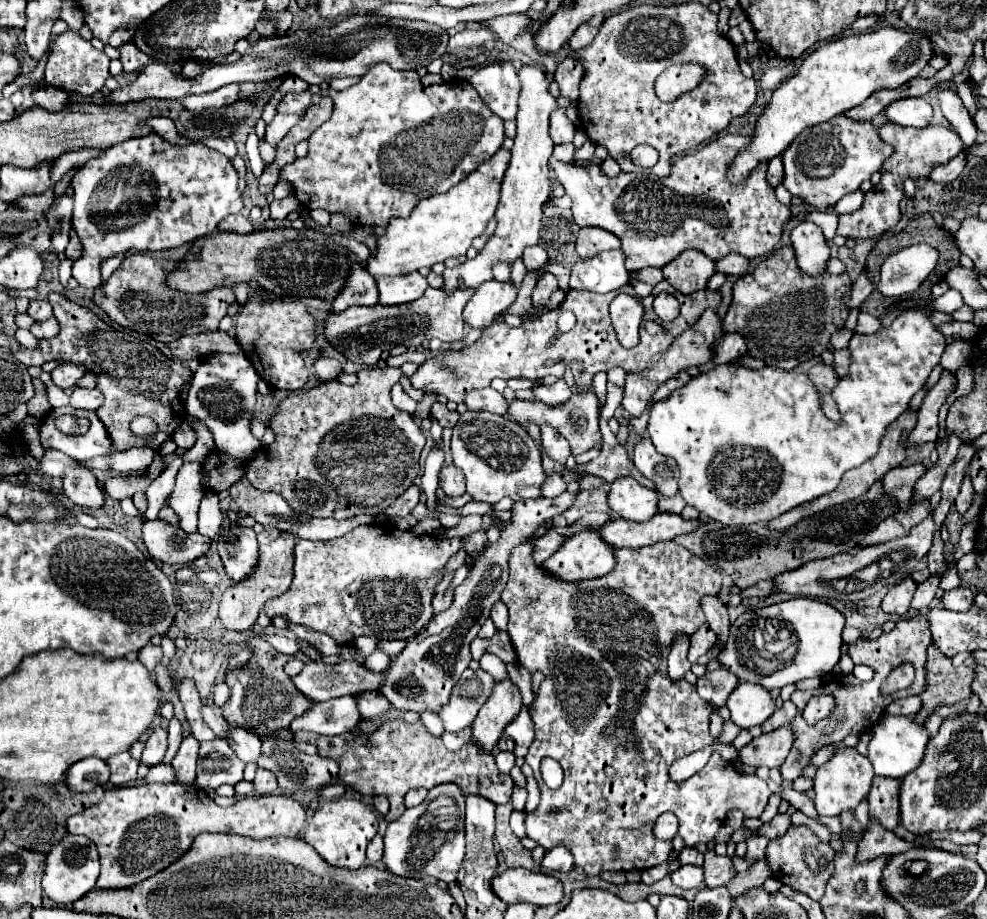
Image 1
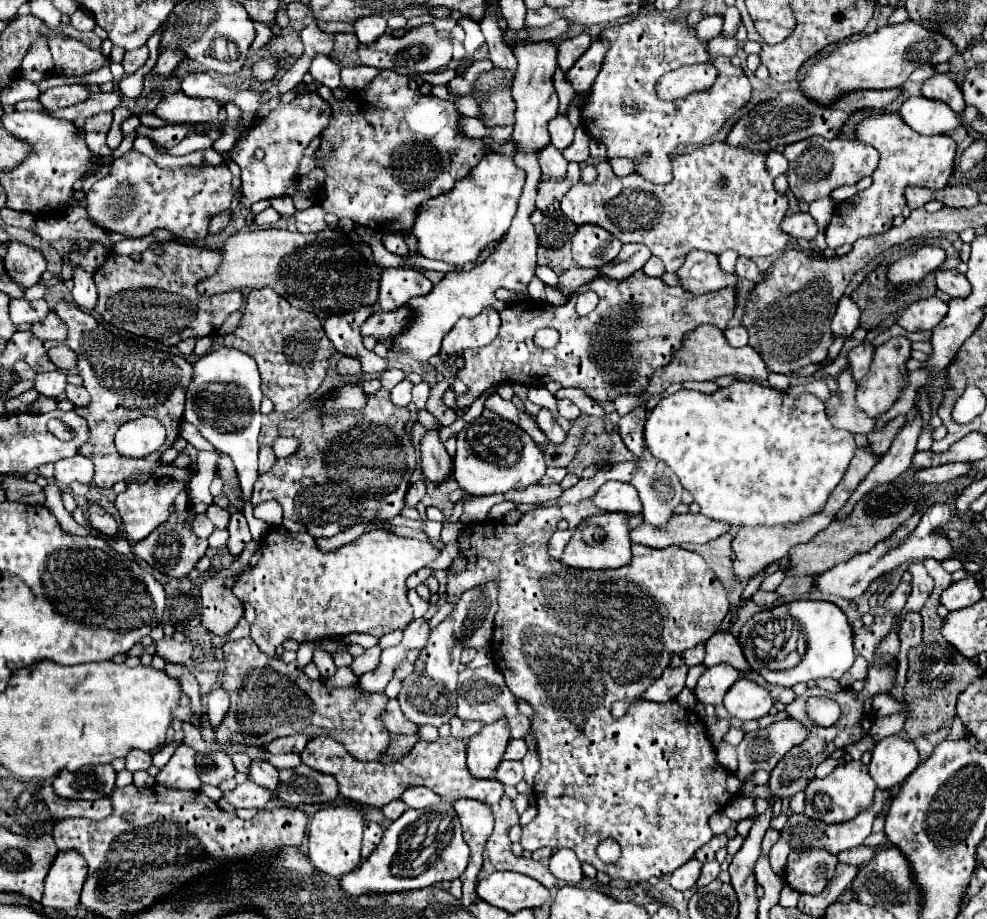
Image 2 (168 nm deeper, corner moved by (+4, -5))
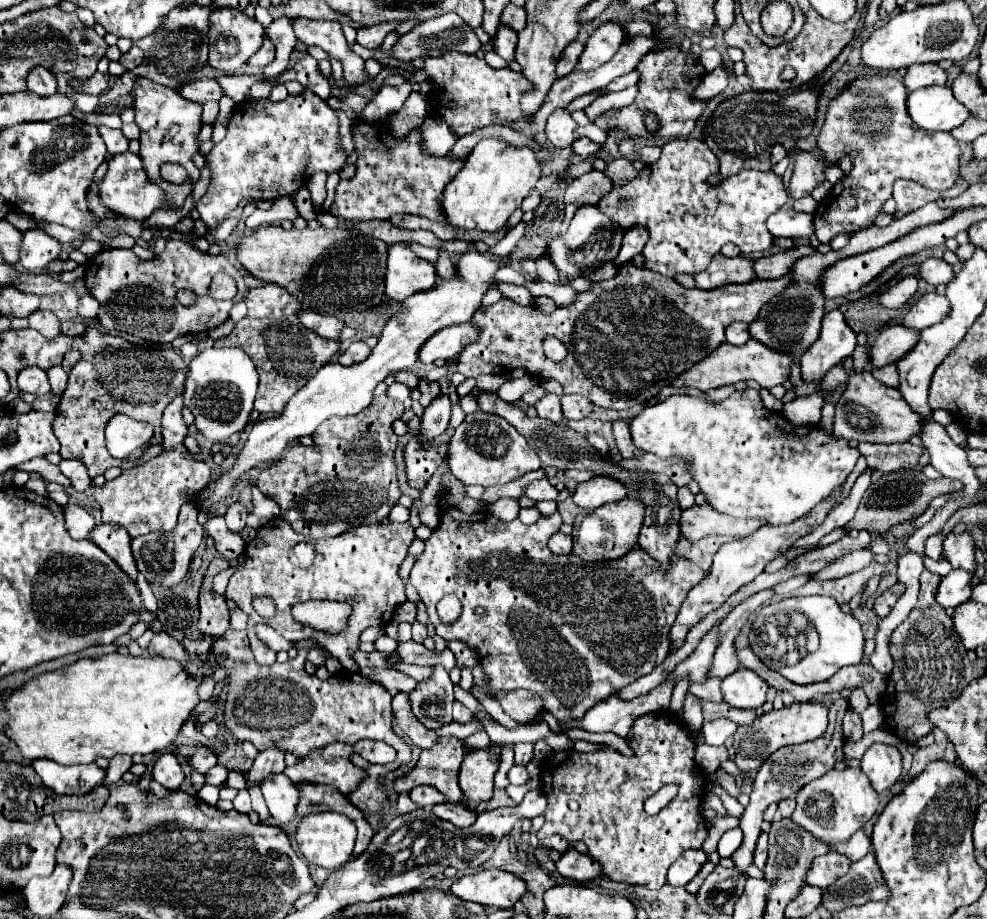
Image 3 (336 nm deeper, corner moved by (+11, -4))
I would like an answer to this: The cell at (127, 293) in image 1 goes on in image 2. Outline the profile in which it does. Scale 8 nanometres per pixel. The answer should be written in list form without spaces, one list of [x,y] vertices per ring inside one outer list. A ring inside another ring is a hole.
[[[166,241],[164,251],[164,255],[154,255],[152,251],[142,253],[142,263],[132,261],[128,255],[108,253],[102,267],[94,271],[98,287],[98,303],[94,311],[118,329],[164,345],[178,345],[188,337],[208,337],[216,333],[226,317],[238,311],[244,303],[240,291],[220,295],[200,295],[196,291],[196,285],[218,269],[220,253],[180,241]]]

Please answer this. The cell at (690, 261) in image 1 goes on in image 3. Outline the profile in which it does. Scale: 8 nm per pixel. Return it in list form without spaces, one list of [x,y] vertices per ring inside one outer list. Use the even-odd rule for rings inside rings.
[[[715,254],[709,266],[703,272],[697,272],[693,278],[695,286],[701,290],[713,290],[725,284],[745,284],[751,278],[755,280],[753,260],[745,256],[725,258],[723,254]]]

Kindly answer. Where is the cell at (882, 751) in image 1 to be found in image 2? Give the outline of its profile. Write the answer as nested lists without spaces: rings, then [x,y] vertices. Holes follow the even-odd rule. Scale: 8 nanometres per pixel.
[[[892,735],[874,745],[868,767],[878,789],[890,791],[918,767],[918,761],[920,759],[914,743]]]

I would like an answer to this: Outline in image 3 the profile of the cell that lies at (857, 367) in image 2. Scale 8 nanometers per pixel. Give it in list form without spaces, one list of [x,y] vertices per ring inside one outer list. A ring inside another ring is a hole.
[[[901,324],[897,326],[887,326],[885,330],[879,332],[877,342],[869,348],[869,362],[873,368],[881,368],[885,364],[897,362],[911,346],[915,346],[917,332],[909,330]]]

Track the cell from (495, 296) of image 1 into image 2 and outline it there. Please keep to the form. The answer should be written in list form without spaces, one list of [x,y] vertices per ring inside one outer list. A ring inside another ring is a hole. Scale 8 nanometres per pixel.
[[[484,309],[478,317],[462,317],[454,329],[442,339],[440,353],[444,355],[458,355],[464,349],[478,349],[486,347],[500,329],[500,315],[494,309]]]

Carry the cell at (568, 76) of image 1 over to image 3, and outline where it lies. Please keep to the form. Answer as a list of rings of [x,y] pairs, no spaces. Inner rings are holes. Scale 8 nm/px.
[[[619,24],[599,26],[585,44],[585,50],[577,62],[577,70],[595,70],[603,66],[623,44],[623,30]]]

